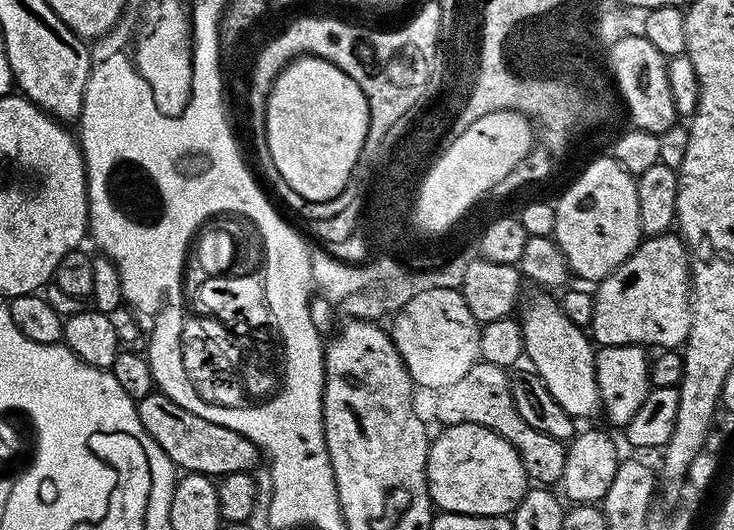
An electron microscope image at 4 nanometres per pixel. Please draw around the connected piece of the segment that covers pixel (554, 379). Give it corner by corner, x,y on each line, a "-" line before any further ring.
540,294
537,300
532,300
528,304
528,309
522,315
522,334
524,335
524,355
531,371
536,372
546,382
546,390
554,394
554,402
562,406
574,418
580,416
592,416
601,411
600,395
598,394
598,382
596,381
596,354
597,349
590,339
589,333
583,328
574,326
570,318
560,309
559,303
555,299
551,300
551,295

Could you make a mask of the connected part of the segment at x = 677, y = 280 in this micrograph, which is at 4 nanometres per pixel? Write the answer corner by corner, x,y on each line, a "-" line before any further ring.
676,234
650,236
594,288
594,318
590,336
600,348
653,344
656,350
676,350
687,341
692,325
690,257

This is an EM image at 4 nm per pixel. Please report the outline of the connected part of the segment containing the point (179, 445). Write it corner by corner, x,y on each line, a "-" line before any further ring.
153,390
146,398
139,400
136,409
146,434
158,442
160,449
181,473
197,472
219,478
255,469
258,449
250,438
238,434
238,430
230,430
230,426
218,426
218,422
209,422
206,418
198,418
198,414
190,414
190,410
178,406
178,402
174,402
165,392

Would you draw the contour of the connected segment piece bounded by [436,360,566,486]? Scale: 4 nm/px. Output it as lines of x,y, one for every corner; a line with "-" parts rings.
480,360
462,377
459,382
439,389
436,400
436,416
441,425
458,426
473,424
486,426
486,430
494,430
514,450
518,450
518,458
522,458
522,466
526,470
529,481
536,486
556,486
562,478
562,470
566,466
566,444
558,438
550,438
550,434
542,434
542,430
534,430
518,414
518,406
514,406
514,398
510,394
510,376
498,366
490,366
490,362

